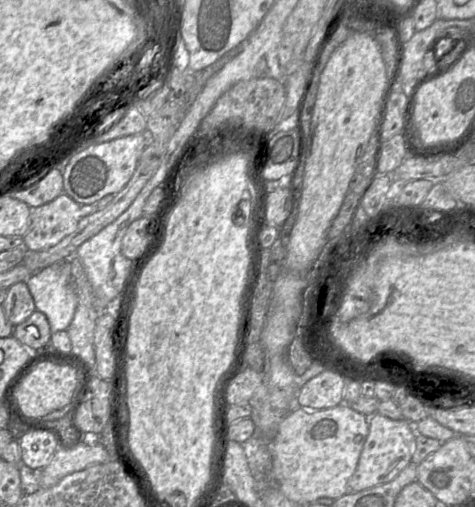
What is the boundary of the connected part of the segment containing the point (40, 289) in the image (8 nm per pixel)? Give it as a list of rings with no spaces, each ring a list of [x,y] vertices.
[[[70,259],[39,270],[25,282],[35,309],[46,316],[51,333],[66,330],[77,307]]]

